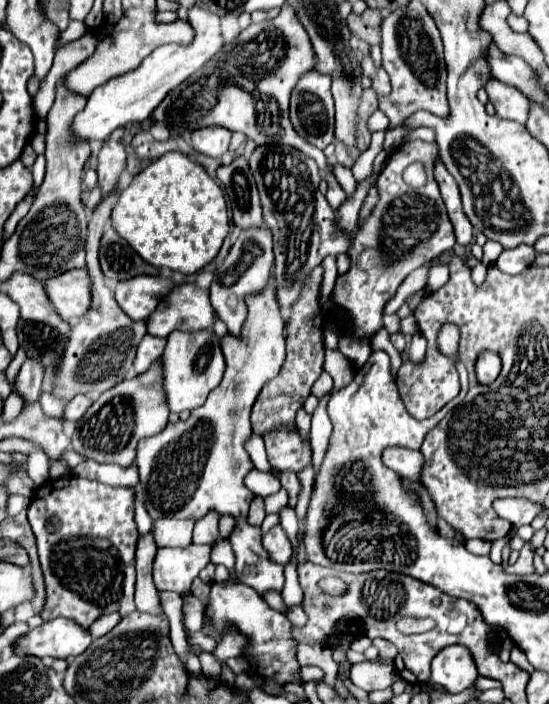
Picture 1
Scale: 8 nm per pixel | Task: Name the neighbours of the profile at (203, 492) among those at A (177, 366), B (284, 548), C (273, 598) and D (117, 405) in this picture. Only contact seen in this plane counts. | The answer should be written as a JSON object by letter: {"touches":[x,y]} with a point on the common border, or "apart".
{"A":{"touches":[222,377]},"B":{"touches":[267,552]},"C":{"touches":[271,588]},"D":{"touches":[146,437]}}

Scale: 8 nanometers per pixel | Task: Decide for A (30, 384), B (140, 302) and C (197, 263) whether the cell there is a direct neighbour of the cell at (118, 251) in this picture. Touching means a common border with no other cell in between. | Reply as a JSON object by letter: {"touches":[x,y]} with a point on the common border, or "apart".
{"A":"apart","B":{"touches":[132,276]},"C":{"touches":[132,247]}}

